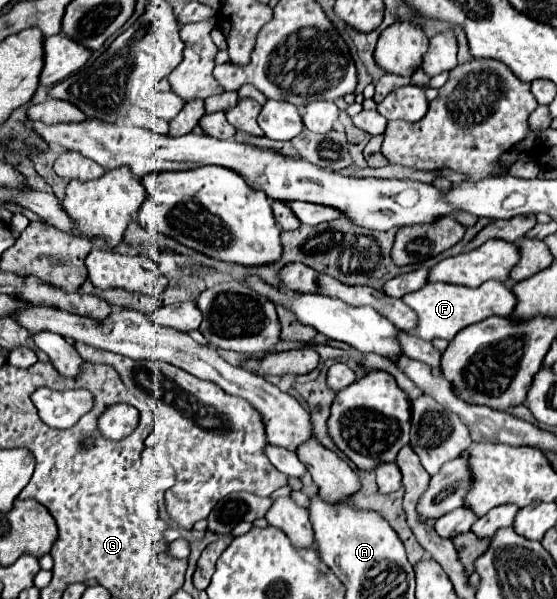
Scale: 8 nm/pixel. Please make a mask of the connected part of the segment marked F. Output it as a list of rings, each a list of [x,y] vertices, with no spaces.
[[[489,280],[481,284],[479,288],[467,288],[467,286],[455,286],[455,284],[445,284],[445,282],[435,282],[427,284],[417,292],[411,292],[403,296],[403,302],[415,310],[419,316],[419,326],[415,334],[423,340],[433,340],[433,338],[445,338],[453,340],[455,334],[475,322],[481,322],[489,316],[509,316],[515,308],[515,294],[513,290],[499,280]]]

